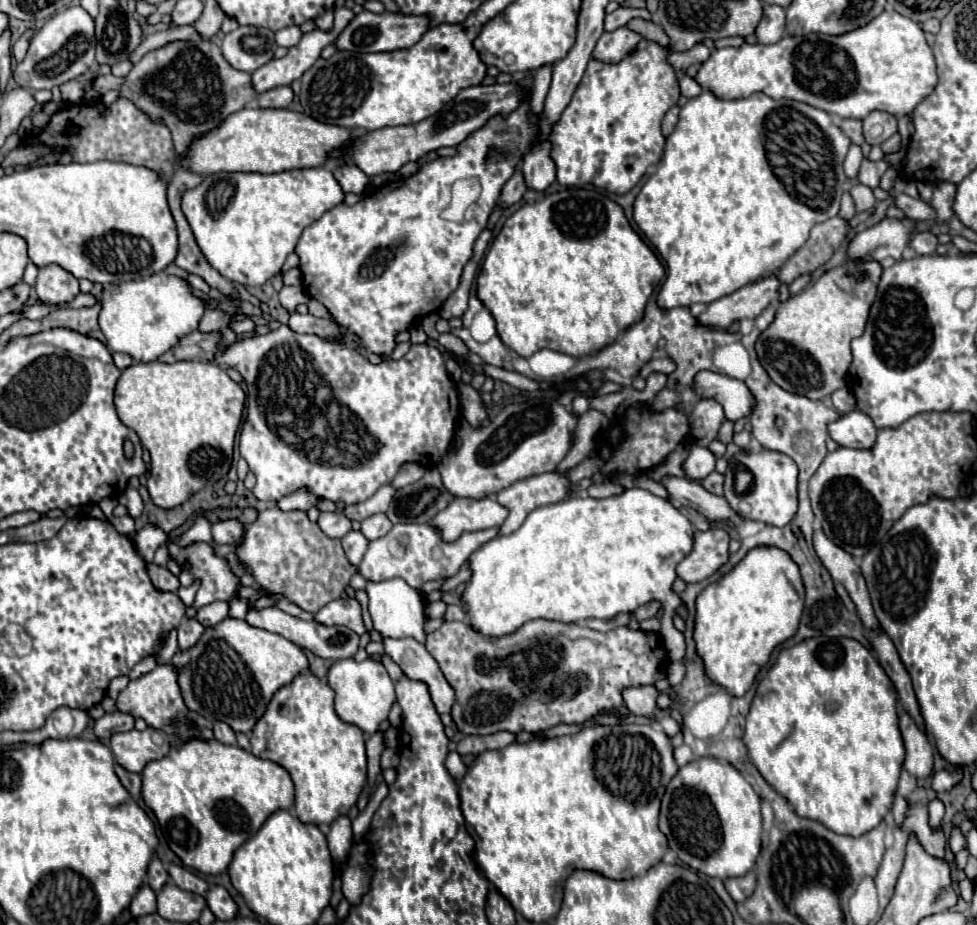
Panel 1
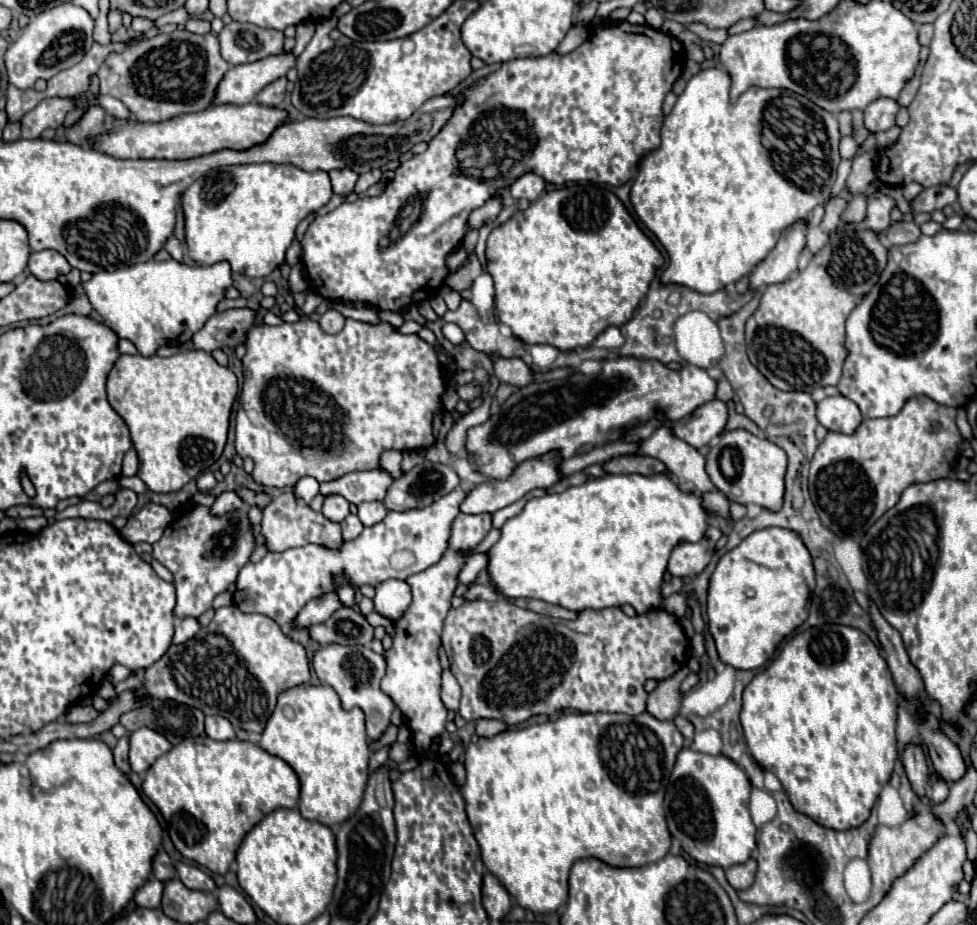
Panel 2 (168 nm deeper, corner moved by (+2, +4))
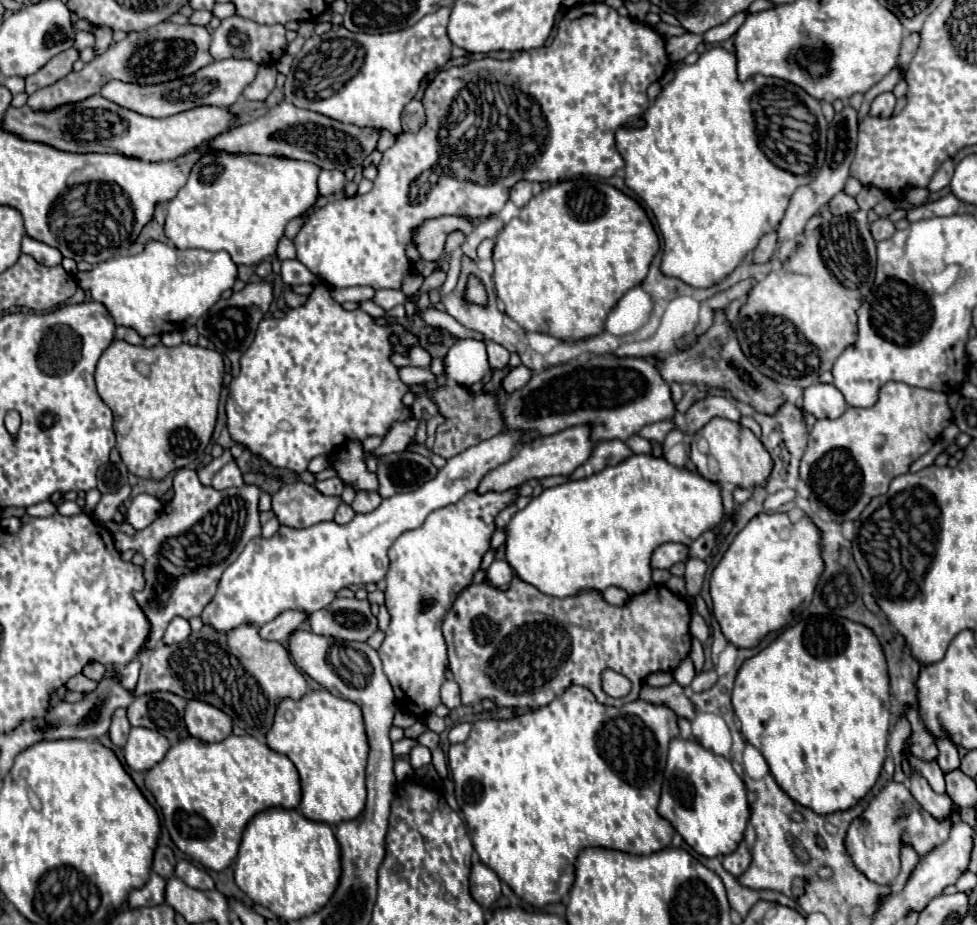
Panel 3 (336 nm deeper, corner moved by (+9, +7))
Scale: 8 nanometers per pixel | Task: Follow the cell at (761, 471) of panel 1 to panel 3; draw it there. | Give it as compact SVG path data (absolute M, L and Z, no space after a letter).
M712 419L702 431L700 431L700 437L706 439L708 447L710 447L710 455L716 459L718 463L718 471L712 473L710 471L710 465L708 465L708 455L702 453L698 449L698 445L694 443L692 447L692 453L690 453L690 461L694 463L696 471L704 477L704 479L710 479L710 481L716 481L716 483L732 483L736 487L742 487L742 489L754 489L754 487L766 487L768 483L768 477L772 473L772 457L770 453L766 451L766 447L760 443L760 439L746 427L742 427L740 423L734 423L734 421L728 421L728 419Z

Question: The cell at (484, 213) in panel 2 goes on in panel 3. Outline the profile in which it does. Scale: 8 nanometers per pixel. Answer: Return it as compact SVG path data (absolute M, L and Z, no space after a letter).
M450 215L450 217L438 217L422 223L416 229L416 249L420 257L426 261L438 261L442 257L446 235L456 229L462 231L464 235L470 235L474 229L474 221L468 217Z

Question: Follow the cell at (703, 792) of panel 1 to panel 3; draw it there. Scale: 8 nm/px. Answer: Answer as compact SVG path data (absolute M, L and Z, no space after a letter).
M672 739L664 771L658 813L704 857L724 857L736 851L750 819L746 787L726 757L714 755L690 739Z

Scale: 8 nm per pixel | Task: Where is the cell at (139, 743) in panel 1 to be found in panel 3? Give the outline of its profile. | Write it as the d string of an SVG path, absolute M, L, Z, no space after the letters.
M132 727L124 757L130 769L134 771L148 771L160 759L164 759L170 743L158 731L148 731L144 727Z

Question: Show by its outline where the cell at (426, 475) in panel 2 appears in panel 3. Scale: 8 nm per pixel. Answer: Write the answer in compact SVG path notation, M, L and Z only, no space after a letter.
M402 451L384 455L376 473L380 479L378 493L382 499L388 499L396 493L410 493L420 489L424 483L432 481L438 475L438 467L434 467L428 457Z

